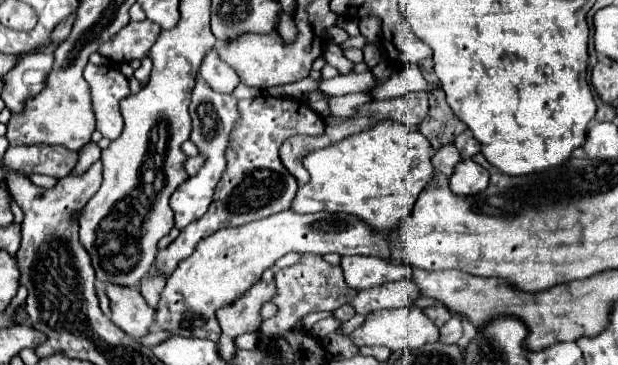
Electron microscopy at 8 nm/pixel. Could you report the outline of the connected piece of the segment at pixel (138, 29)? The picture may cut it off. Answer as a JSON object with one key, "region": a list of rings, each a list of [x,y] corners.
{"region":[[[150,20],[130,22],[114,38],[104,42],[98,48],[98,52],[104,58],[118,64],[130,62],[130,60],[144,60],[148,56],[148,50],[156,42],[158,34],[160,34],[160,26]]]}

